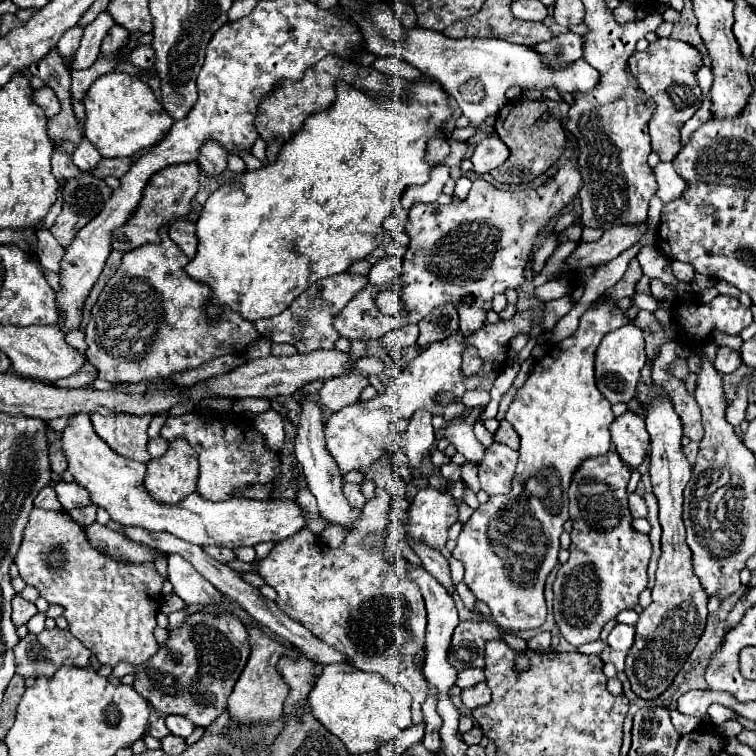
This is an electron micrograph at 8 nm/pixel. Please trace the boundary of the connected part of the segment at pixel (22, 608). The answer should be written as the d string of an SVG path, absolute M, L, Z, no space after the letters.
M14 596L14 600L12 600L12 620L14 620L16 626L26 624L36 612L38 612L38 608L32 602L28 602L20 596Z

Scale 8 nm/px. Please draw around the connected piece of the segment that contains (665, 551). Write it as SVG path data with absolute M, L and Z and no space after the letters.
M650 364L644 366L636 398L640 400L646 412L646 428L650 434L650 480L652 492L658 498L660 508L660 526L662 526L662 556L658 560L656 570L656 584L652 588L652 604L642 610L636 622L636 636L634 644L626 656L624 674L630 680L634 694L642 700L658 698L680 672L684 662L688 660L690 652L698 644L708 616L708 596L704 596L700 588L700 580L692 572L692 552L686 544L686 532L682 522L682 492L690 480L692 466L688 464L680 440L682 440L682 424L676 416L670 400L660 396L662 390L652 386L650 378Z

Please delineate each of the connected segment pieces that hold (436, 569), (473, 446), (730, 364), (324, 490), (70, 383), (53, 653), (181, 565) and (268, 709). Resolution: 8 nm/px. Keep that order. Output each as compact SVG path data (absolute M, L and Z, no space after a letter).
M416 544L416 546L412 546L412 550L418 554L418 558L422 560L424 568L426 568L450 594L454 594L454 582L452 582L452 578L450 578L448 560L446 560L438 550L424 548L424 544Z
M450 422L444 428L444 436L456 446L456 450L460 454L466 456L468 462L476 464L478 460L482 460L486 448L476 440L476 436L472 432L472 426L468 422Z
M726 346L718 348L716 358L714 358L714 368L720 374L732 374L740 364L742 364L742 360L740 360L740 354L736 350L726 348Z
M302 390L294 392L292 398L302 406L302 414L300 414L300 430L296 434L296 460L302 464L304 468L304 476L306 476L306 482L308 482L308 488L310 492L316 496L318 500L318 512L322 518L326 518L330 524L336 524L336 526L342 526L344 530L352 528L354 522L360 518L360 512L358 508L350 508L348 506L348 500L344 500L344 494L342 494L342 474L334 462L334 458L330 456L328 448L326 448L326 440L324 440L324 418L322 418L322 408L318 406L318 402L314 400L308 400L308 396L304 396Z
M86 362L86 364L84 364L76 374L72 374L72 376L68 376L68 378L58 380L58 382L56 382L56 386L60 386L60 388L82 388L82 386L92 384L96 378L98 378L96 368L92 368L92 364L90 364L90 362Z
M60 628L42 630L40 634L28 634L16 644L14 654L16 654L16 674L24 678L30 678L30 676L52 678L60 666L82 666L82 668L92 666L94 670L100 670L100 662L96 660L96 656L86 646L82 646L80 640L76 640L70 634L70 630L60 630Z
M168 554L168 580L174 586L174 594L178 594L186 604L206 604L214 606L222 600L222 594L204 580L192 564L188 564L182 556Z
M246 626L248 630L248 642L250 642L250 658L246 668L242 670L230 698L228 698L228 710L234 716L234 720L238 724L256 724L256 722L274 722L276 718L282 716L284 712L284 700L290 692L288 684L284 682L282 674L278 672L276 664L282 656L288 658L296 658L298 652L296 648L290 648L286 644L280 644L276 640L272 640L270 636L266 636L260 628L254 626Z

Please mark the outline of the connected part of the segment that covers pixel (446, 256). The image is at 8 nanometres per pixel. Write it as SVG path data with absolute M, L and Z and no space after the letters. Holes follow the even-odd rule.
M570 156L566 160L566 166L562 166L554 176L550 176L542 186L534 190L522 190L522 192L508 192L500 190L494 184L486 180L474 180L472 188L460 204L448 204L442 206L438 202L434 204L416 204L410 208L408 220L402 222L404 232L410 236L406 254L402 256L402 272L390 280L384 286L372 286L368 284L358 296L346 304L346 308L334 318L334 330L342 336L348 338L350 342L354 340L376 340L404 324L416 324L416 320L422 320L436 304L456 304L458 314L460 314L460 334L470 336L472 332L480 330L486 322L486 314L492 308L492 298L494 294L504 294L508 288L518 288L524 282L524 266L528 264L532 246L536 242L536 236L542 232L546 222L572 198L580 192L582 188L582 178L576 166L576 156ZM380 288L392 288L398 290L410 310L410 316L398 318L398 316L384 316L378 312L374 304L374 296L378 294ZM470 296L472 304L460 302L462 298Z

